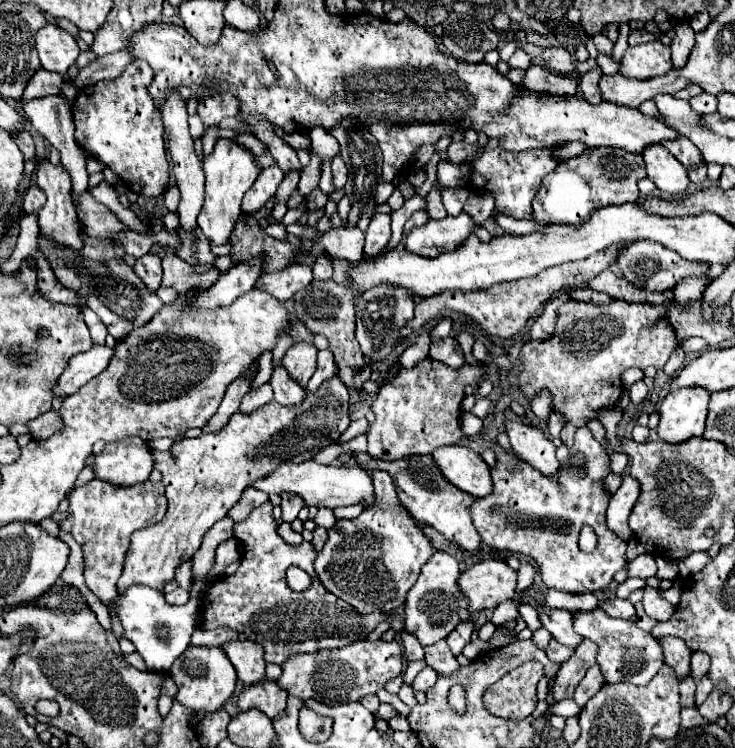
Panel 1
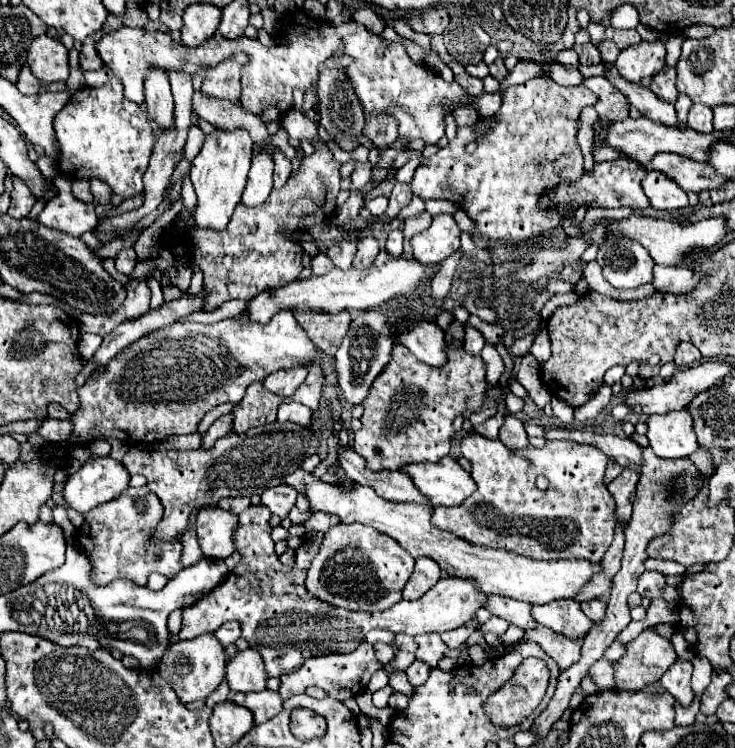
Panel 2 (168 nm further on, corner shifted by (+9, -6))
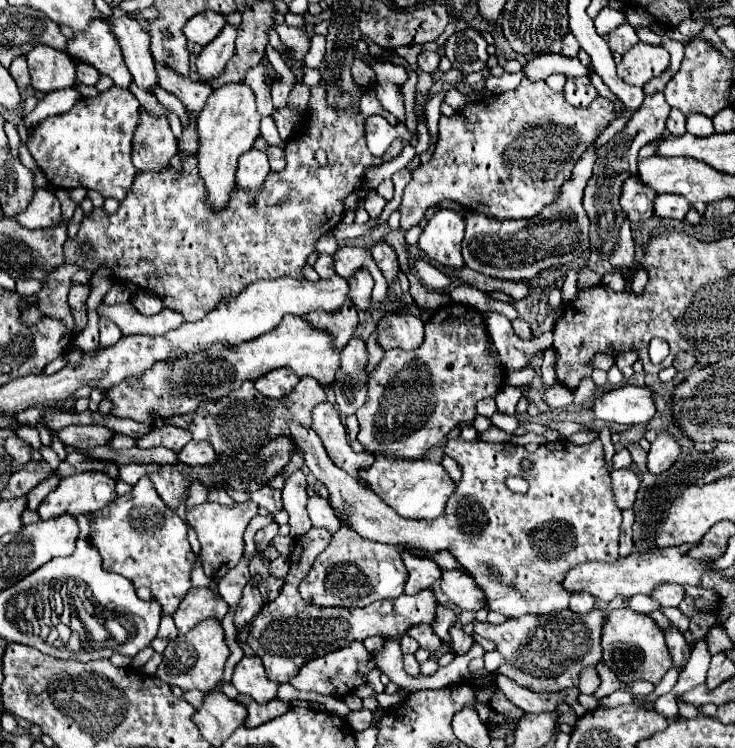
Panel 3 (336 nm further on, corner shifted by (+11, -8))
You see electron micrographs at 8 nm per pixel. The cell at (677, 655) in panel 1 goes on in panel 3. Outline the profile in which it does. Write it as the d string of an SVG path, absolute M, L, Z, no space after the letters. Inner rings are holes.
M618 608L608 614L602 626L602 652L604 664L612 668L620 682L646 680L656 686L672 666L672 658L660 626L648 614L638 614L630 608Z

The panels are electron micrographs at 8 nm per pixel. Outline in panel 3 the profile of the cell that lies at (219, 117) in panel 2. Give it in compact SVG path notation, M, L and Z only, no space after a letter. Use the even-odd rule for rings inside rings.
M156 62L156 72L158 72L158 84L172 92L176 98L182 100L182 104L190 110L200 114L200 108L204 108L208 96L212 94L212 86L204 82L194 82L188 76L182 76L168 68L162 62Z

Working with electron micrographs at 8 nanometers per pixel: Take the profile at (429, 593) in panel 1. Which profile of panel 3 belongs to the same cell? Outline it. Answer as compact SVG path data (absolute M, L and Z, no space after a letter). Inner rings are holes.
M402 550L402 560L404 560L404 566L408 568L408 582L404 588L406 594L416 594L424 588L430 588L440 578L440 568L430 558L414 556L412 552Z

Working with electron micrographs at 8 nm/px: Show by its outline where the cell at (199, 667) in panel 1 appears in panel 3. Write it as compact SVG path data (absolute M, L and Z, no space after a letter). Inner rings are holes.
M208 618L198 622L190 632L184 636L176 636L174 640L168 642L164 650L164 660L156 670L156 676L170 686L180 686L182 690L202 690L208 692L212 690L224 674L224 664L230 656L230 648L224 638L222 622L218 618Z

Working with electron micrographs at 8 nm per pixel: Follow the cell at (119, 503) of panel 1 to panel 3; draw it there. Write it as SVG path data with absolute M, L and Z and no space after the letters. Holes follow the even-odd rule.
M148 476L140 478L140 482L132 488L130 494L116 498L100 512L94 512L94 516L96 518L92 522L90 540L98 548L102 560L104 560L104 570L114 570L116 574L128 578L134 588L140 588L140 586L150 588L152 598L162 606L162 616L172 616L176 612L176 608L180 606L182 598L192 588L190 572L196 564L196 554L192 552L190 542L188 542L186 522L160 500L160 496L156 494L156 488Z

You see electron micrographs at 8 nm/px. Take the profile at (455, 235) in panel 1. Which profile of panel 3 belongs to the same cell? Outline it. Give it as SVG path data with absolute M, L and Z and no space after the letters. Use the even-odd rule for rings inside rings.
M442 208L436 216L428 222L426 230L420 236L420 250L442 268L462 268L462 252L460 244L464 238L464 216L454 210Z

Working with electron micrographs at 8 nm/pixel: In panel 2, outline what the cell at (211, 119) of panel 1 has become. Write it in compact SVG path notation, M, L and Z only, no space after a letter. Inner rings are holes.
M234 58L234 62L222 62L214 70L206 72L200 92L210 98L220 98L228 102L238 102L240 84L238 84L238 66L242 66L246 58Z

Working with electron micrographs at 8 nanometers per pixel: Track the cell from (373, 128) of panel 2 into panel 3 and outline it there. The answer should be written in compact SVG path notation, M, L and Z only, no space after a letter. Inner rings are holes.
M322 82L310 88L306 122L286 140L284 146L286 168L282 172L270 172L260 188L234 188L228 204L222 210L212 210L206 204L206 186L198 174L196 156L188 156L186 160L182 160L182 170L168 166L160 172L136 172L128 196L120 202L120 208L114 214L108 214L102 208L94 208L84 216L76 238L68 238L64 242L64 260L68 264L74 262L90 272L106 266L114 282L134 282L138 288L156 294L162 300L164 308L182 314L186 322L200 320L200 316L216 308L216 304L220 304L224 296L236 296L236 292L242 292L248 284L260 278L304 278L302 268L306 264L306 258L316 252L316 240L322 234L328 234L342 220L344 198L356 190L360 180L364 180L364 172L368 168L394 160L404 148L402 140L394 140L384 156L376 158L370 154L364 134L366 118L378 114L386 118L392 126L398 124L398 120L380 104L374 88L362 90L360 98L356 100L356 104L360 106L360 114L354 114L352 108L340 110L336 106L330 106L326 102L326 96L326 86ZM316 150L326 152L326 166L320 166L316 162ZM84 242L92 246L92 256L88 258L82 256L78 250Z

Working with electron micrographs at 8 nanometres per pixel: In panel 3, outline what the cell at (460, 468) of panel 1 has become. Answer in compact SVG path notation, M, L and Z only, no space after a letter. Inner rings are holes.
M374 454L374 464L366 470L360 470L360 478L366 486L378 494L396 514L412 520L436 518L444 512L444 504L452 494L456 484L444 472L444 468L430 460L398 460L390 454Z

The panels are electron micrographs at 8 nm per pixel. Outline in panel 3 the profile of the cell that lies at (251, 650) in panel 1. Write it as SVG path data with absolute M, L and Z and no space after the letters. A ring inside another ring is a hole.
M244 656L236 664L232 684L240 694L248 694L258 704L266 704L266 702L274 700L276 692L278 692L278 686L280 686L280 684L268 680L268 676L264 672L264 666L260 664L258 656L252 656L252 658Z

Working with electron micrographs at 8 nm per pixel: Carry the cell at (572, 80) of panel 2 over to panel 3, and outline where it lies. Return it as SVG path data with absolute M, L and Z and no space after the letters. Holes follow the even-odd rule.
M588 76L568 78L564 94L566 94L566 100L572 106L578 106L578 108L586 108L586 106L590 106L590 102L594 98L598 98L598 90L592 86L592 82L590 82Z

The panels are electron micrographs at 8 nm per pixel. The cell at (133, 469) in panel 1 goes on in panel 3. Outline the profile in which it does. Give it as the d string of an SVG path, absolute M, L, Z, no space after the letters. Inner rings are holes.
M84 472L84 474L74 474L68 478L62 478L60 484L56 486L56 490L52 490L38 506L38 516L40 520L48 520L48 518L56 518L62 514L72 512L72 516L78 514L88 514L88 512L98 512L100 508L104 508L106 504L110 504L112 500L116 500L116 482L110 476L100 476L98 472Z

